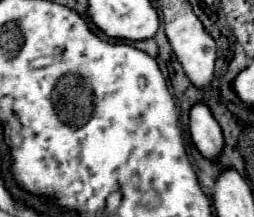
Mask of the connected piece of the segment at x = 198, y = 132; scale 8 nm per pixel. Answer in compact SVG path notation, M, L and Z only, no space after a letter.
M196 104L190 112L190 134L198 152L206 160L218 160L220 146L224 146L224 136L220 134L218 122L204 104Z

